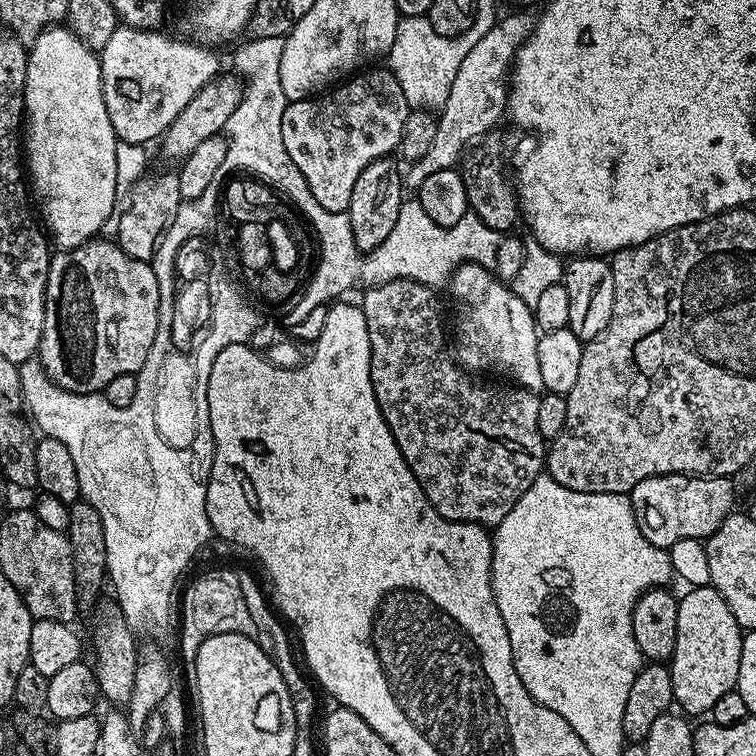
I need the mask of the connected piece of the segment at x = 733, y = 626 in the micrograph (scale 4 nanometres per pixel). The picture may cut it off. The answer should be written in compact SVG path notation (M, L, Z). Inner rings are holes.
M689 587L687 591L678 600L678 638L670 661L670 671L675 707L692 717L700 716L703 712L704 715L711 713L714 702L718 702L722 694L735 689L744 632L738 626L734 614L730 614L726 598L722 598L716 588Z

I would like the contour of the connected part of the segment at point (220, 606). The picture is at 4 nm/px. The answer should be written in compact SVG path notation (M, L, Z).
M212 568L201 576L196 576L188 584L184 592L184 605L179 605L178 620L180 616L180 656L188 663L188 666L195 665L198 646L206 642L214 634L242 634L243 636L255 637L256 627L254 618L250 618L250 609L246 607L246 598L242 598L242 586L238 586L238 578L233 569Z

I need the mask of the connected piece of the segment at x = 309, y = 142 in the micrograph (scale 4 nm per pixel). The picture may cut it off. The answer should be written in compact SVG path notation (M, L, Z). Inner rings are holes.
M375 68L361 71L323 94L291 101L282 114L286 154L302 170L318 206L326 206L331 212L347 212L358 174L370 162L391 157L400 147L402 126L410 111L406 94L402 94L402 86L391 70Z

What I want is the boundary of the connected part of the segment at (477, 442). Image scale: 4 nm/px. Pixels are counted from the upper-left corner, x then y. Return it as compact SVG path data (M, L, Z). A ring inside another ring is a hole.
M391 280L385 284L373 284L362 299L366 330L370 338L370 382L374 386L374 394L378 406L382 410L382 418L386 426L390 426L390 434L394 434L394 442L398 442L398 450L402 450L402 458L406 458L406 466L418 478L418 486L426 494L430 506L438 510L438 514L447 520L463 520L465 524L482 524L495 526L514 510L514 502L530 490L530 486L542 475L546 468L546 442L542 434L538 434L538 402L540 396L535 392L528 392L519 386L509 386L504 382L491 384L491 379L477 378L471 372L465 372L456 363L453 353L444 345L444 320L440 317L440 300L433 289L422 282L413 280Z

